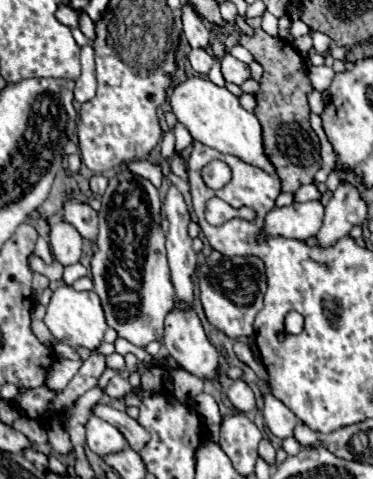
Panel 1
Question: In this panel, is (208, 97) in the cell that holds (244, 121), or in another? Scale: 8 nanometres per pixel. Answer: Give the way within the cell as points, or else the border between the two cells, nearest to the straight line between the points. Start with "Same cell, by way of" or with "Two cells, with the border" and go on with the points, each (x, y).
Same cell, by way of (239, 125)

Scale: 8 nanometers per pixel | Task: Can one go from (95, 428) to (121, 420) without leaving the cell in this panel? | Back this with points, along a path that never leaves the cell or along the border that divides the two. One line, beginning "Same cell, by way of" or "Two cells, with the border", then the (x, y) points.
Two cells, with the border (93, 415), (109, 422), (112, 426), (116, 426), (124, 435), (124, 438), (126, 438), (127, 445)

